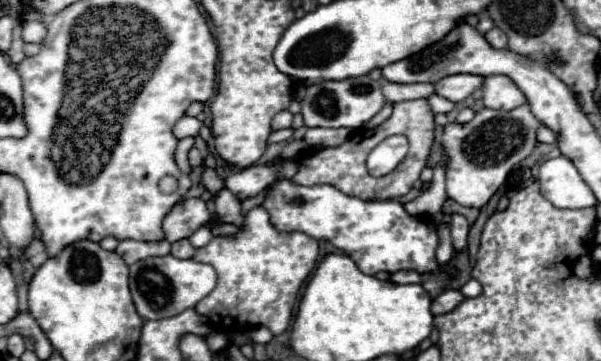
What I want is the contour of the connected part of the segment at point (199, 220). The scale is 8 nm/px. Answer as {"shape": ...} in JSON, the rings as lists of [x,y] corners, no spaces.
{"shape":[[[186,198],[186,200],[178,202],[164,216],[164,222],[162,222],[164,238],[168,242],[176,242],[176,240],[188,238],[188,236],[192,236],[192,232],[196,232],[202,224],[206,224],[211,218],[204,200],[200,200],[200,198]]]}

